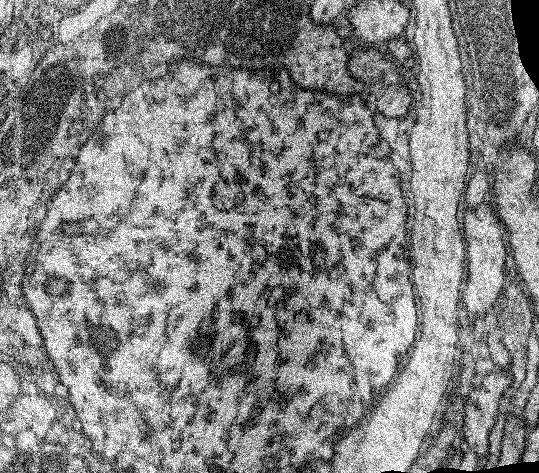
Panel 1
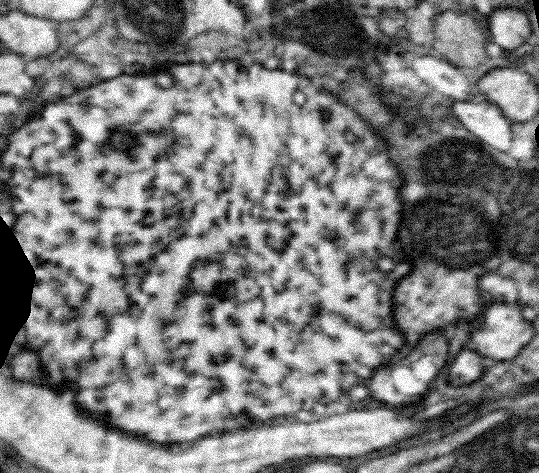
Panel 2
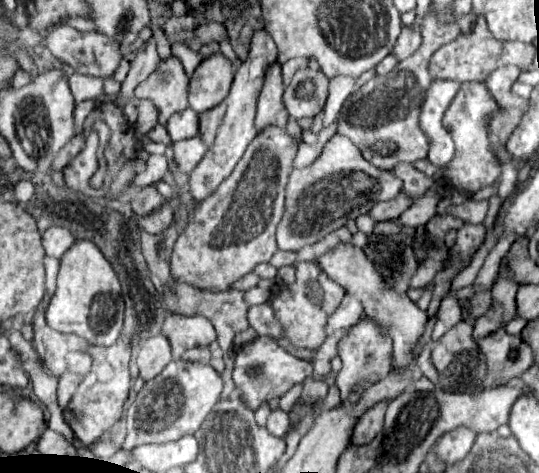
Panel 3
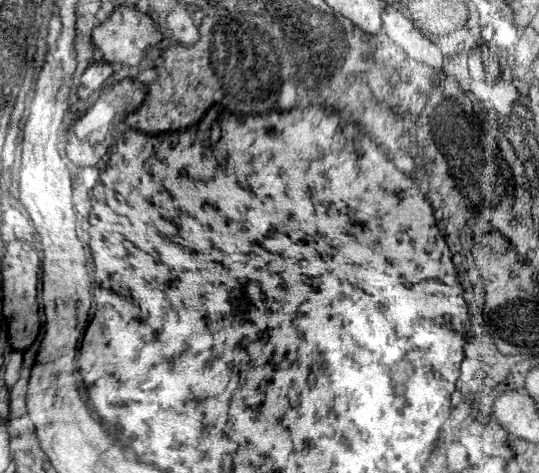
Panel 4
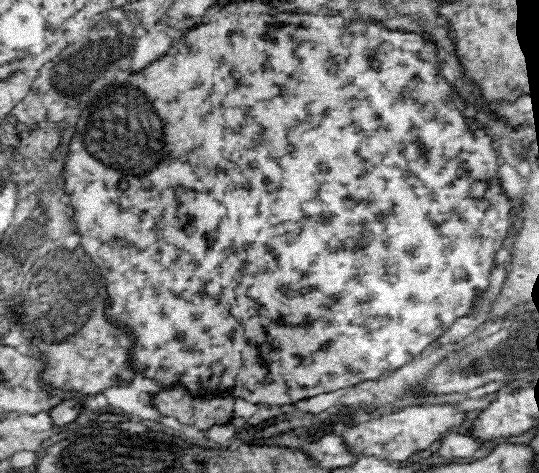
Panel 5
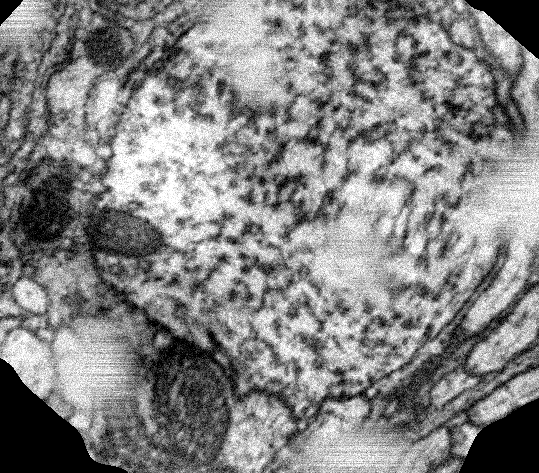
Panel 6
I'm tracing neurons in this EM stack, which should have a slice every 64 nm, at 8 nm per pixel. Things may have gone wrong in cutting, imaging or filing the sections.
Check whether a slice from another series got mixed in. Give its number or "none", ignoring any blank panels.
3

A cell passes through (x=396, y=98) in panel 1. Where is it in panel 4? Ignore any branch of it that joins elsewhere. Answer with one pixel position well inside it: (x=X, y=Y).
(x=83, y=155)

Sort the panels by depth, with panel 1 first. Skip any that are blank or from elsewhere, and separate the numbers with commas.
1, 4, 2, 6, 5

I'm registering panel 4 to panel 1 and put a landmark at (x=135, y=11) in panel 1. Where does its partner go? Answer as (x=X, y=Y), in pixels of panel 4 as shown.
(x=371, y=43)

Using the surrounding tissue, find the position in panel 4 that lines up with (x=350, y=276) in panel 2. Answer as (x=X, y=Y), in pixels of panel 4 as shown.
(x=205, y=172)

